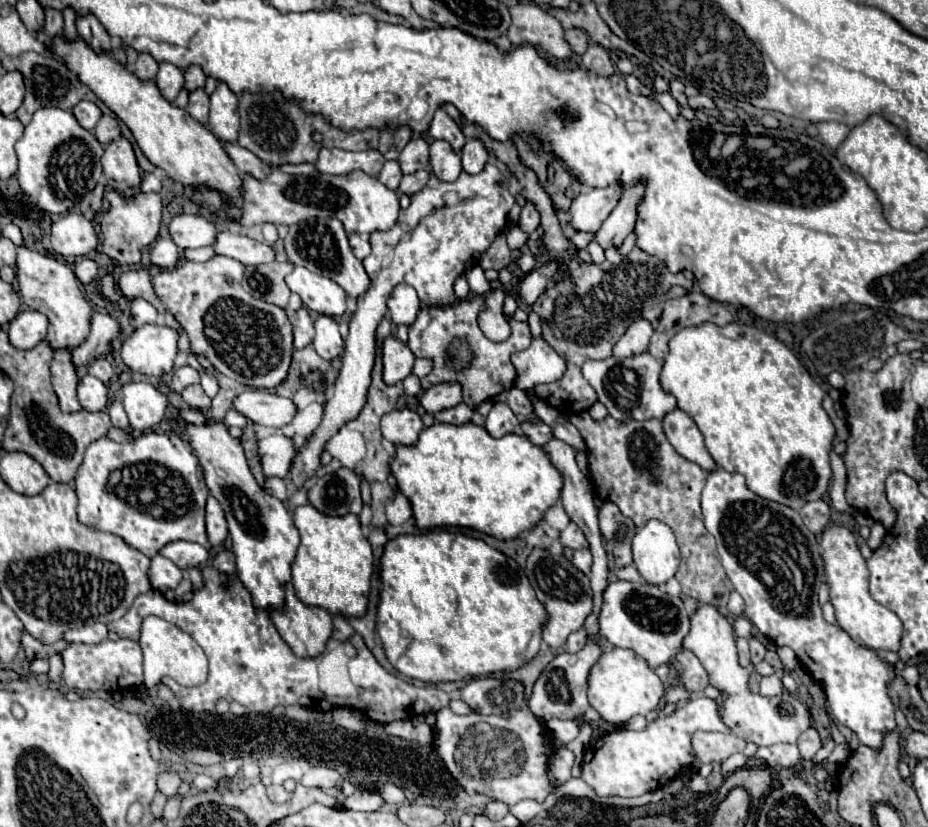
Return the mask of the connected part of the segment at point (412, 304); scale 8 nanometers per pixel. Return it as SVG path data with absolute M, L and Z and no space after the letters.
M397 285L387 301L391 321L397 325L411 325L419 313L419 297L411 285Z

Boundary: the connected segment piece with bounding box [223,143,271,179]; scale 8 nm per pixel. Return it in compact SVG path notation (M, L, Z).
M223 143L223 145L225 145L227 155L235 163L235 167L239 169L239 173L251 173L253 177L259 177L259 179L267 177L271 167L267 163L259 161L259 157L255 157L249 149L243 149L237 143Z

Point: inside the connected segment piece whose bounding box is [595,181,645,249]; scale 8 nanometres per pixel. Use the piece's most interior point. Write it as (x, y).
(621, 222)

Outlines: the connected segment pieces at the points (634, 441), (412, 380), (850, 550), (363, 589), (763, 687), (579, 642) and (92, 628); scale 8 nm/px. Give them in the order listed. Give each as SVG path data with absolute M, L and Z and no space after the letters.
M583 411L573 415L571 423L585 439L591 481L599 483L595 493L603 501L613 501L625 517L635 521L637 527L643 527L651 519L667 523L681 549L681 567L675 579L681 583L683 593L701 603L725 609L733 585L723 571L715 539L707 533L699 507L707 473L703 473L697 463L681 455L677 467L677 451L665 437L659 419L617 421L607 415L603 421L593 421L591 415Z
M411 375L403 381L405 387L405 395L419 395L421 393L421 379L417 375Z
M829 525L821 535L821 547L823 547L823 559L825 559L825 573L827 583L831 591L831 603L835 607L837 623L857 641L861 641L865 647L875 651L899 651L901 647L901 633L903 623L899 617L877 603L869 593L869 571L863 555L859 553L859 547L855 543L853 533L847 527Z
M307 503L293 511L293 521L301 535L301 545L291 565L291 583L295 587L295 595L301 601L307 601L307 605L325 607L331 613L353 617L363 615L371 589L373 551L361 533L359 517L353 513L329 517Z
M775 674L763 677L760 682L759 693L763 696L776 696L784 690L782 681Z
M579 629L579 631L573 631L573 633L569 635L565 647L567 647L569 653L577 653L577 651L585 645L585 641L587 641L587 633L585 633L583 629Z
M95 623L95 625L87 625L83 629L69 629L63 639L69 641L69 643L89 643L89 645L93 645L93 643L103 641L107 637L107 633L109 631L103 623Z

